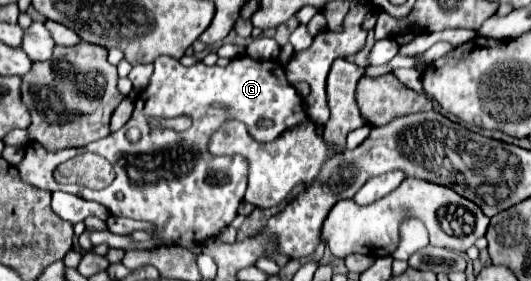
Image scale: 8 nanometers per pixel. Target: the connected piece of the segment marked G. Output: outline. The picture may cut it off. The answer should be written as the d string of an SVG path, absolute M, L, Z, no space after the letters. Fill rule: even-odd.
M160 56L154 62L154 74L150 78L150 90L146 86L144 92L138 94L138 98L134 100L134 112L132 118L128 120L128 124L124 128L120 128L118 132L110 132L106 138L96 140L88 146L84 146L82 150L60 150L60 152L48 152L44 150L40 144L30 142L24 150L24 158L18 164L20 176L22 180L26 180L28 184L34 184L36 188L44 188L48 192L56 192L56 190L64 190L70 194L76 194L84 200L94 200L102 206L108 208L108 212L112 216L124 216L124 218L132 218L132 220L144 220L150 222L154 226L152 236L164 244L170 246L174 242L196 242L196 244L204 244L210 238L216 238L226 226L230 226L230 222L236 218L238 214L238 206L244 200L244 192L246 192L246 184L248 184L248 160L240 154L236 154L234 158L216 158L208 152L208 142L214 130L218 130L226 120L230 120L230 116L234 120L242 120L248 128L248 134L256 140L256 142L272 142L274 138L278 138L284 130L300 124L306 118L306 110L302 104L300 94L296 92L296 88L286 80L284 74L284 66L278 62L260 62L260 60L252 60L248 56L230 60L228 66L206 66L204 62L196 62L192 66L182 66L176 58L170 56ZM216 104L224 104L228 106L226 110L218 108ZM180 114L190 114L192 116L192 128L184 130L184 132L174 132L168 128L150 128L148 120L150 118L176 118ZM260 118L270 118L274 122L272 128L262 130L258 128L258 120ZM130 128L138 128L140 130L140 140L138 142L130 142L126 138L126 130ZM78 152L96 152L100 156L108 156L108 162L112 162L114 170L116 170L116 180L104 188L104 190L90 190L90 188L82 188L82 186L60 186L52 172L58 164L66 162L68 158L76 156ZM116 192L122 192L124 198L116 200Z

